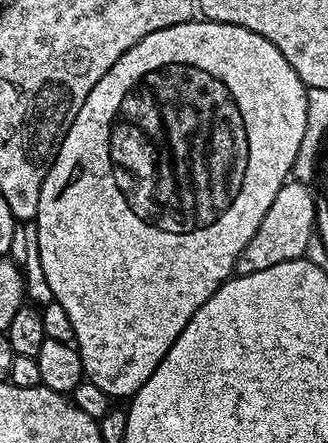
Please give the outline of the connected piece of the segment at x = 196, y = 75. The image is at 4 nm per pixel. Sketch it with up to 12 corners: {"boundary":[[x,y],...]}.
{"boundary":[[147,33],[87,93],[37,259],[121,401],[307,133],[271,41]]}

